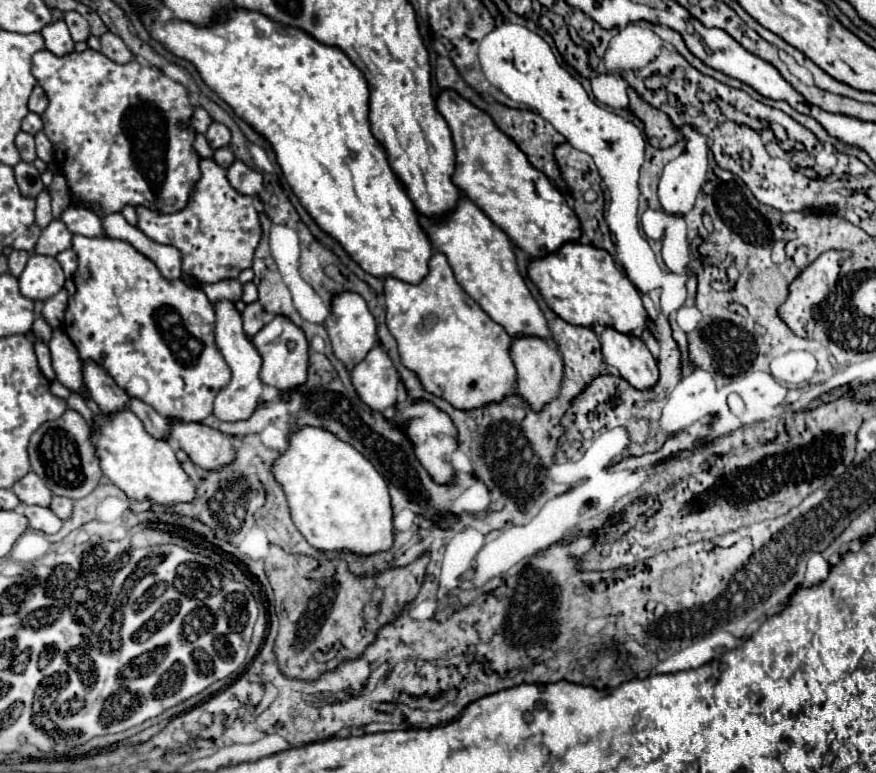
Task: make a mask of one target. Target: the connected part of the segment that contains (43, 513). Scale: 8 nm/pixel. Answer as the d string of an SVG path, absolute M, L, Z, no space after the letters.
M24 506L24 516L28 518L30 528L34 530L42 530L46 534L54 534L60 530L62 520L56 518L56 514L52 514L50 508L42 508L42 506Z

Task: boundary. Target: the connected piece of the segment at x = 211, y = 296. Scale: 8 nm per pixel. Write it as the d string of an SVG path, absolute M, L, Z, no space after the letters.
M222 280L222 282L216 282L216 284L204 284L200 288L206 292L206 296L212 304L216 304L218 300L236 302L236 300L242 298L242 284L238 280Z

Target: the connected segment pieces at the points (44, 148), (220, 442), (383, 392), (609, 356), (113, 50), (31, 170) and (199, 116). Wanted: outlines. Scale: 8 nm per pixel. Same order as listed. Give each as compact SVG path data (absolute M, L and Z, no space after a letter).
M38 132L38 134L36 134L36 154L38 154L38 158L40 158L42 162L46 162L46 164L52 160L52 144L50 144L50 140L46 138L44 132Z
M170 418L170 438L176 440L190 460L204 470L218 470L234 460L234 448L230 446L228 436L200 422L180 422L180 418Z
M374 346L366 358L352 368L350 376L358 396L372 410L384 412L396 404L400 376L390 356L380 346Z
M602 328L600 332L602 356L608 362L608 368L620 372L634 388L644 390L658 382L658 366L646 344L632 336L620 334L612 328Z
M106 32L106 34L102 34L100 42L102 42L102 50L100 50L100 52L102 52L104 56L108 56L110 60L114 60L114 62L118 62L118 64L132 62L134 54L126 48L126 44L122 42L122 38L118 38L116 34Z
M28 162L16 164L14 176L16 176L16 184L18 184L20 192L26 198L36 198L42 190L46 190L46 186L40 180L40 172L34 168L34 164L28 164Z
M196 108L194 110L194 114L192 114L192 118L190 118L190 126L196 130L196 132L206 132L206 128L210 126L210 122L212 122L212 118L210 118L210 114L204 110L204 108Z

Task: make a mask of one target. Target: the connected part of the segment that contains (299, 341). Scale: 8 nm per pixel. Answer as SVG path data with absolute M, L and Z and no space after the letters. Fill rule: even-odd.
M274 316L274 320L270 320L254 338L254 348L258 350L258 354L262 356L262 370L260 370L260 380L264 384L270 384L274 388L278 388L280 394L286 394L288 390L300 386L306 382L306 370L308 370L308 340L304 336L304 332L292 324L288 318L284 316ZM288 342L294 342L294 346L290 348Z

